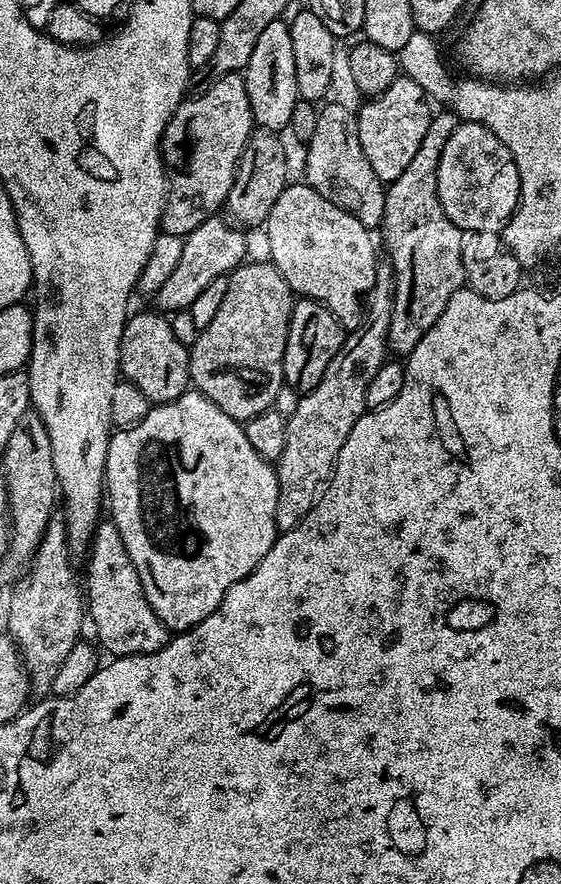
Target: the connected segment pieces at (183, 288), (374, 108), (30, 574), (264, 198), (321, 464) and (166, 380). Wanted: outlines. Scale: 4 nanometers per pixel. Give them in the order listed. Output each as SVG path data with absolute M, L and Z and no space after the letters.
M219 215L211 216L202 222L202 226L198 226L198 230L183 237L181 261L154 295L155 307L161 313L171 314L191 308L194 298L198 298L198 294L202 294L202 290L206 290L214 278L227 276L239 264L245 263L247 256L244 255L248 252L248 240L243 236L245 233L235 223L220 219Z
M399 75L395 82L381 96L371 97L356 112L358 138L362 138L362 150L366 150L366 159L370 167L383 184L395 182L402 170L410 166L418 146L422 146L422 137L430 126L434 112L428 109L430 99L418 83L406 75Z
M53 518L46 526L46 534L34 554L31 564L23 573L24 581L8 600L6 631L16 642L22 667L37 697L44 698L52 691L54 674L62 667L66 654L81 643L80 627L86 624L86 604L82 599L82 584L76 581L72 569L73 553L68 546L68 532L64 521Z
M253 131L252 137L244 147L240 165L236 167L236 177L234 186L230 186L226 212L229 212L227 215L237 225L245 229L256 228L259 224L261 227L267 221L274 202L278 202L278 194L282 194L282 190L289 183L288 152L280 139L281 137L274 132Z
M384 262L377 267L376 281L368 291L364 321L345 335L344 344L338 354L334 354L330 366L326 366L326 374L322 374L322 382L318 382L314 390L303 393L294 414L287 417L286 446L274 464L278 478L276 526L280 532L288 532L310 514L330 482L346 434L354 430L354 422L366 411L366 386L370 386L374 374L386 363L384 355L390 352L388 331L393 298L392 266Z
M159 311L129 315L120 343L120 374L130 381L153 404L165 404L189 391L189 345L174 338L171 319Z

